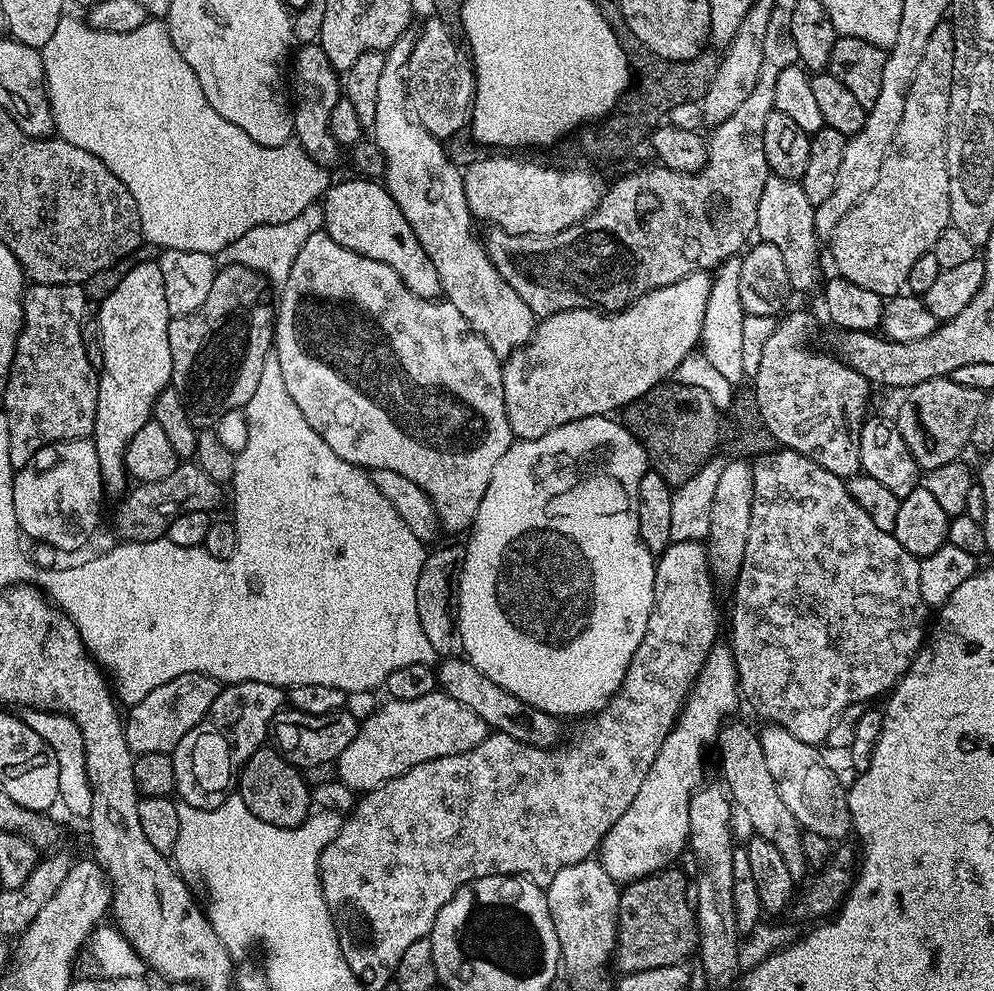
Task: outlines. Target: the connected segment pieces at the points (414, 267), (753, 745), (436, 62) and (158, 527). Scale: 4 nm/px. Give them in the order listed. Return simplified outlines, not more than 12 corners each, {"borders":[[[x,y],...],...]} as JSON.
{"borders":[[[374,180],[333,183],[323,231],[390,265],[414,294],[441,295],[438,270]],[[720,728],[723,787],[793,881],[809,875],[803,833],[766,766],[757,729]],[[431,18],[412,41],[410,107],[443,142],[465,131],[474,68]],[[195,462],[119,501],[124,542],[161,539],[178,514],[211,513],[221,485]]]}

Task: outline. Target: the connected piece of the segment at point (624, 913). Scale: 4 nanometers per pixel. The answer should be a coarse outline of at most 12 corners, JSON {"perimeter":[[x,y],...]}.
{"perimeter":[[672,870],[623,885],[614,964],[684,964],[696,914]]}

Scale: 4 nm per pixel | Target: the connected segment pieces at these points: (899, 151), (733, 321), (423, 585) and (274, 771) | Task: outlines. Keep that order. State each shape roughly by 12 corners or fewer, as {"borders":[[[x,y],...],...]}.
{"borders":[[[951,23],[934,26],[878,182],[834,226],[882,298],[950,227]],[[739,259],[712,276],[702,353],[733,386],[744,376]],[[464,548],[427,553],[418,622],[437,657],[460,656]],[[262,747],[238,794],[270,826],[297,828],[314,808],[301,769]]]}

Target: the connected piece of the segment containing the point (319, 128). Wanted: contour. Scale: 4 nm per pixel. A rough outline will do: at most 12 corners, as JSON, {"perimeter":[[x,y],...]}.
{"perimeter":[[319,43],[290,60],[292,130],[314,162],[342,152],[328,128],[342,80]]}

